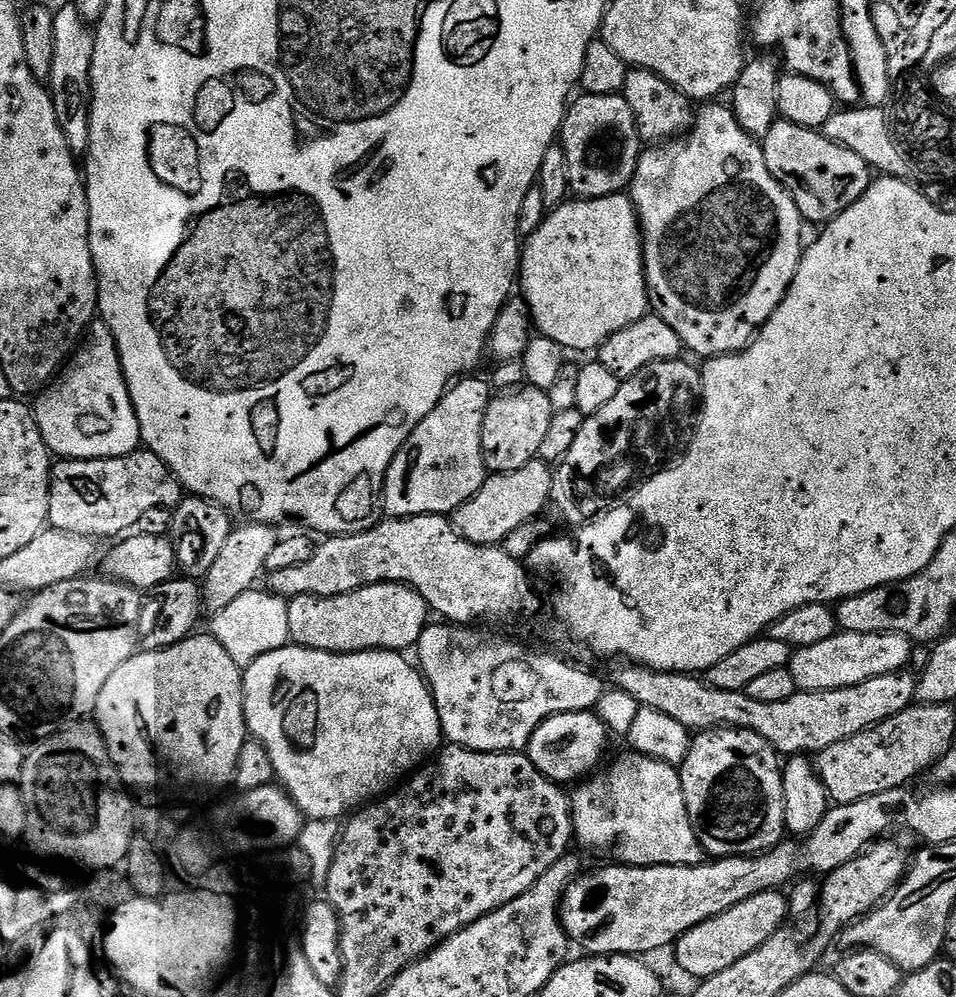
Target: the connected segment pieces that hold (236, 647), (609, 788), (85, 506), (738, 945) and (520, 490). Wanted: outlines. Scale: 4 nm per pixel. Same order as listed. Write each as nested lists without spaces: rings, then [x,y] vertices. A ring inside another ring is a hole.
[[[253,590],[234,598],[230,606],[212,612],[211,635],[223,646],[234,662],[241,666],[253,664],[262,654],[270,654],[270,650],[288,647],[290,634],[290,610],[288,600],[276,596],[271,590]]]
[[[632,750],[628,754],[629,756],[618,757],[609,766],[608,772],[597,771],[575,785],[576,793],[573,791],[570,796],[575,843],[580,843],[584,848],[593,848],[596,852],[613,848],[616,851],[615,859],[621,864],[630,864],[633,868],[655,864],[701,863],[706,853],[694,834],[694,826],[686,810],[679,771],[666,761],[644,756],[640,752]]]
[[[137,450],[109,460],[64,458],[52,466],[48,522],[58,530],[81,532],[83,536],[119,537],[135,529],[146,510],[154,506],[174,509],[181,500],[180,479],[150,451]]]
[[[783,891],[759,892],[754,898],[746,898],[746,902],[738,902],[738,906],[730,906],[722,914],[694,926],[694,930],[686,930],[676,940],[676,964],[688,976],[696,976],[697,981],[710,978],[721,970],[734,966],[746,958],[746,954],[754,954],[758,946],[762,946],[775,933],[785,927],[784,919],[789,919],[788,898]]]
[[[539,458],[526,462],[522,470],[491,473],[478,494],[451,513],[450,519],[456,533],[472,544],[503,545],[507,536],[514,535],[544,507],[549,507],[552,499],[552,474],[553,469],[549,464]]]

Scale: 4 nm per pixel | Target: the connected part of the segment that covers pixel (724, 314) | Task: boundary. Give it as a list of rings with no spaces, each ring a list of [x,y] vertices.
[[[708,102],[704,108],[695,113],[690,127],[679,138],[667,141],[659,146],[648,146],[641,151],[640,161],[634,170],[634,178],[630,185],[632,205],[636,208],[636,216],[640,220],[640,236],[644,239],[644,277],[648,283],[648,298],[650,308],[655,315],[662,317],[666,326],[678,334],[681,345],[688,348],[696,356],[711,358],[728,356],[731,352],[741,352],[748,347],[753,336],[759,332],[762,325],[778,310],[782,298],[790,290],[794,282],[794,274],[800,265],[802,251],[798,242],[801,231],[802,217],[798,206],[792,200],[792,193],[770,174],[766,166],[766,158],[761,141],[751,136],[738,122],[731,107],[727,103]]]

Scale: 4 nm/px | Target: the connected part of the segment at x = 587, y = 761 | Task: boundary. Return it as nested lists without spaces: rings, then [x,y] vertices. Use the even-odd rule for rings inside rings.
[[[571,712],[555,715],[538,726],[531,736],[526,754],[534,762],[535,768],[548,779],[559,783],[576,782],[590,773],[599,765],[598,762],[610,741],[610,734],[604,723],[591,712]]]

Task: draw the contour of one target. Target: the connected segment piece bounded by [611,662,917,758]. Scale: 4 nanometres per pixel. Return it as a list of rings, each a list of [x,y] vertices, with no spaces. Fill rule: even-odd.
[[[631,662],[623,665],[625,668],[616,668],[612,672],[611,683],[621,688],[634,702],[638,702],[641,708],[649,707],[668,714],[675,721],[689,730],[703,730],[706,728],[746,728],[754,730],[754,734],[762,734],[766,742],[774,746],[774,750],[784,758],[791,758],[801,754],[819,754],[834,742],[842,742],[846,738],[854,738],[854,734],[865,732],[876,724],[886,722],[894,714],[911,708],[916,700],[917,677],[911,676],[911,671],[901,670],[892,673],[891,676],[879,676],[870,678],[870,682],[862,682],[853,688],[842,690],[826,690],[825,692],[801,692],[796,693],[786,702],[754,702],[747,692],[731,692],[730,690],[718,690],[712,688],[699,675],[687,672],[655,672],[652,668],[644,668],[641,664]]]

